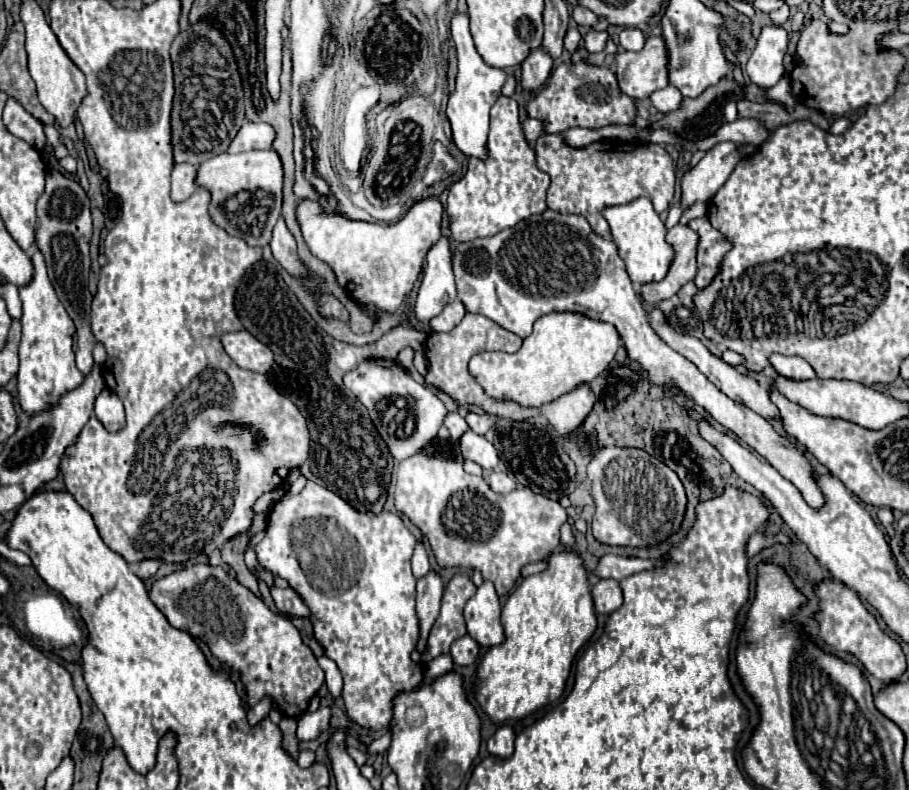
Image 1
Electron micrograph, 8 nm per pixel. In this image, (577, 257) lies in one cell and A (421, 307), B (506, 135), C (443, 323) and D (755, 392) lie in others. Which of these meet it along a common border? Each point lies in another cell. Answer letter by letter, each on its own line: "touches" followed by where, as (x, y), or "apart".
A: touches (454, 275)
B: touches (502, 229)
C: touches (463, 304)
D: touches (699, 369)

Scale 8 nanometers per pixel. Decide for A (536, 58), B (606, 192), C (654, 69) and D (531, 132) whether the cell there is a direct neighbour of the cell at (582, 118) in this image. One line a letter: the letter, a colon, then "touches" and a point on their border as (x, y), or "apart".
A: touches (545, 82)
B: touches (552, 133)
C: touches (619, 86)
D: touches (540, 120)

